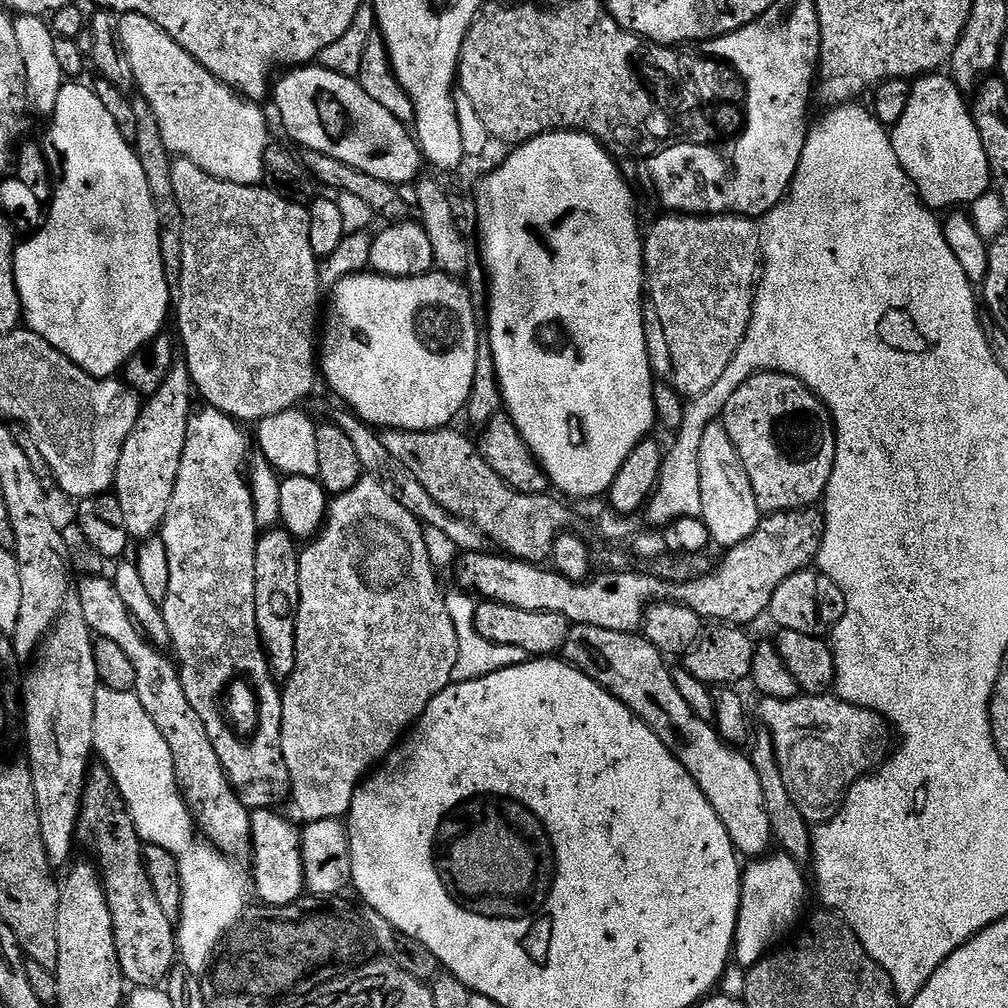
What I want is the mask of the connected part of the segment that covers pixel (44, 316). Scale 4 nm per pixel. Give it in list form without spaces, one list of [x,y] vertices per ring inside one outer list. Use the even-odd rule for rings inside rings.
[[[84,82],[65,83],[63,90],[58,94],[58,106],[52,111],[50,123],[46,131],[52,136],[52,160],[57,160],[62,166],[64,184],[60,184],[60,200],[56,200],[56,212],[52,212],[52,224],[28,244],[28,248],[14,248],[12,257],[14,258],[14,278],[16,279],[16,289],[20,295],[20,311],[23,323],[27,331],[38,334],[54,350],[58,350],[70,362],[74,362],[86,374],[97,378],[112,378],[123,369],[124,363],[140,351],[145,344],[152,343],[157,336],[161,335],[164,319],[169,319],[170,305],[174,296],[168,293],[170,285],[164,273],[164,263],[162,262],[162,246],[160,245],[160,219],[154,206],[154,198],[150,194],[150,186],[146,183],[146,173],[142,171],[142,162],[138,162],[135,147],[122,138],[118,126],[114,126],[114,118],[110,118],[106,106],[98,102],[98,94],[91,87],[88,88]]]

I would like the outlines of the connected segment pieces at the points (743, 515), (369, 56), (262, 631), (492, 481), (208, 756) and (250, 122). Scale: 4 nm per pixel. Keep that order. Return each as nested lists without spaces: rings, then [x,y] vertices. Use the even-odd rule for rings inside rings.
[[[713,422],[706,426],[698,458],[702,470],[702,519],[708,527],[711,543],[721,544],[721,549],[727,550],[738,546],[738,542],[746,542],[760,525],[762,513],[754,498],[750,478],[738,458],[738,450],[734,450],[723,423]]]
[[[366,2],[358,10],[358,14],[354,14],[354,22],[350,22],[346,34],[342,34],[338,42],[326,46],[326,50],[320,52],[318,64],[326,70],[334,70],[334,74],[358,77],[362,90],[366,90],[366,94],[370,94],[370,98],[374,98],[378,106],[390,110],[390,114],[394,114],[394,118],[399,120],[408,122],[413,119],[412,103],[406,90],[402,90],[388,60],[388,49],[384,47],[384,40],[376,27],[376,9],[371,3]]]
[[[283,526],[267,529],[257,539],[254,558],[254,606],[256,629],[272,671],[278,682],[294,674],[296,657],[296,611],[300,601],[300,552],[298,541]]]
[[[455,427],[436,428],[432,432],[398,432],[384,430],[380,432],[380,441],[386,450],[404,469],[416,479],[446,510],[451,516],[457,516],[459,520],[465,520],[476,525],[476,531],[484,537],[489,545],[497,544],[499,551],[506,556],[513,556],[516,560],[525,560],[531,564],[543,565],[552,555],[552,546],[557,537],[567,533],[572,524],[572,512],[555,495],[527,496],[518,490],[514,490],[490,466],[480,457],[479,447],[468,436],[455,432]]]
[[[103,575],[85,576],[79,581],[78,587],[82,614],[86,614],[88,629],[101,640],[118,642],[120,649],[134,665],[136,697],[138,702],[142,702],[142,710],[150,714],[150,722],[154,722],[162,738],[166,738],[170,754],[174,754],[176,781],[196,828],[204,840],[222,855],[236,862],[242,861],[243,856],[247,857],[252,850],[252,812],[238,798],[227,774],[222,770],[222,762],[218,754],[214,754],[206,726],[202,726],[202,718],[198,718],[186,699],[186,692],[182,690],[175,663],[137,628],[136,621],[126,610],[126,602],[122,602],[111,579]]]
[[[125,12],[120,16],[120,25],[122,26],[122,46],[126,46],[126,58],[130,58],[130,70],[134,70],[136,88],[139,95],[144,96],[150,102],[150,106],[154,110],[154,118],[158,118],[158,130],[162,130],[162,142],[166,142],[168,151],[172,153],[173,157],[194,162],[194,166],[202,166],[202,170],[206,170],[206,174],[219,180],[234,182],[242,186],[259,185],[264,179],[264,155],[270,143],[268,120],[264,117],[263,110],[260,109],[263,107],[259,103],[244,99],[239,92],[228,88],[218,78],[214,78],[214,74],[210,74],[210,70],[206,70],[206,66],[202,66],[193,56],[186,54],[186,50],[182,50],[182,46],[178,46],[178,42],[174,42],[174,38],[170,38],[170,34],[166,34],[166,30],[162,30],[154,22],[150,22],[150,18],[142,18],[142,14]]]

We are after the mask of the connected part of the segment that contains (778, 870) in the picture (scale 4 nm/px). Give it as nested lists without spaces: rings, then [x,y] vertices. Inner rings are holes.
[[[765,854],[759,858],[753,859],[752,864],[743,869],[740,878],[740,921],[736,927],[736,942],[734,945],[735,963],[740,963],[744,970],[754,967],[757,962],[764,959],[768,955],[770,949],[777,943],[775,942],[779,936],[787,937],[792,927],[797,927],[796,919],[800,915],[803,917],[804,903],[808,900],[808,884],[810,888],[810,880],[803,876],[801,865],[795,860],[791,860],[789,856],[783,854]]]

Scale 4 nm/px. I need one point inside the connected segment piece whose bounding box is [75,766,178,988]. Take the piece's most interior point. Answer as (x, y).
(146, 940)

